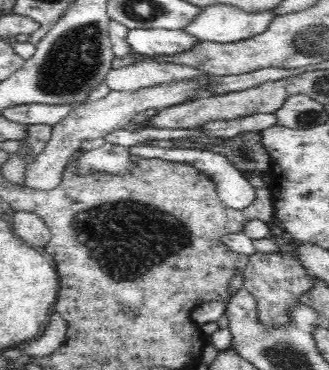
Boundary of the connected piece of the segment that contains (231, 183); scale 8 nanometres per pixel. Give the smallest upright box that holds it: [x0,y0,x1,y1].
[128,144,255,209]

